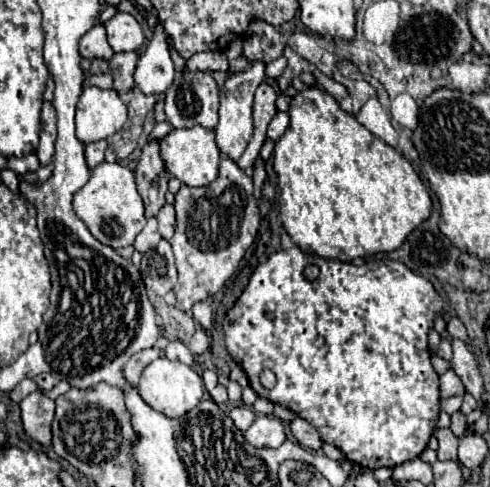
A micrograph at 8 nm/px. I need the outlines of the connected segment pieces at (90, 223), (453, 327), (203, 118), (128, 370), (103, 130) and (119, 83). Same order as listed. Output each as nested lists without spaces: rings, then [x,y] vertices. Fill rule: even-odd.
[[[102,162],[90,172],[90,180],[74,194],[74,212],[78,218],[86,224],[90,234],[94,238],[110,248],[122,248],[128,246],[136,240],[136,236],[142,232],[146,226],[144,218],[144,206],[142,198],[136,192],[136,182],[134,182],[134,172],[128,166],[122,166],[118,162],[108,164]]]
[[[454,316],[454,318],[448,318],[448,322],[446,322],[446,330],[448,330],[448,334],[450,334],[452,338],[460,338],[460,340],[468,342],[466,328],[464,328],[464,324],[462,324],[456,316]]]
[[[184,72],[166,90],[166,118],[174,128],[218,124],[218,86],[210,72]]]
[[[148,348],[148,350],[142,350],[142,352],[134,354],[134,356],[126,362],[126,366],[124,366],[124,370],[122,370],[126,382],[130,382],[130,386],[136,388],[142,370],[144,370],[152,360],[156,360],[156,358],[160,358],[160,356],[164,356],[164,352],[162,352],[162,350],[156,350],[156,348]]]
[[[86,88],[76,106],[76,138],[84,144],[106,140],[126,122],[126,104],[114,90]]]
[[[120,52],[114,54],[114,58],[110,60],[110,74],[114,80],[114,90],[124,96],[126,92],[130,92],[130,88],[134,88],[134,68],[136,68],[136,60],[138,54],[136,52]]]

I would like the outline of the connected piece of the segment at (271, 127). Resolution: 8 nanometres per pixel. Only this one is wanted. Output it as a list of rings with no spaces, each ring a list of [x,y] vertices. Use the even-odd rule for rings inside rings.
[[[278,112],[274,118],[272,118],[272,122],[268,124],[268,134],[266,134],[266,138],[268,140],[278,140],[282,134],[284,134],[284,130],[288,128],[288,114],[286,112]]]

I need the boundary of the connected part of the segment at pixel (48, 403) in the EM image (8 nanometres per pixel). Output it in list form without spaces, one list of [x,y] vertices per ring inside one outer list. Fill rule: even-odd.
[[[26,396],[20,402],[22,424],[30,438],[50,446],[50,424],[54,418],[54,402],[48,396]]]

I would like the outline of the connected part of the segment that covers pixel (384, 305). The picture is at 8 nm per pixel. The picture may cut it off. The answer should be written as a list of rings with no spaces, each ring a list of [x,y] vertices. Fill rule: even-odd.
[[[292,246],[290,250],[274,252],[250,276],[248,286],[244,288],[242,296],[236,300],[234,308],[228,312],[228,316],[224,320],[226,348],[228,348],[230,356],[244,368],[244,372],[246,372],[246,376],[250,380],[250,386],[258,396],[268,398],[270,402],[280,404],[280,406],[292,410],[294,414],[298,414],[300,418],[304,418],[306,422],[310,422],[318,430],[320,438],[326,444],[334,444],[338,450],[342,450],[344,456],[350,462],[356,462],[356,464],[360,464],[364,468],[370,468],[370,470],[382,468],[382,466],[394,468],[394,466],[398,466],[402,462],[416,460],[424,452],[424,448],[428,446],[428,440],[430,440],[430,436],[432,436],[432,432],[436,428],[436,422],[438,422],[440,392],[438,392],[438,374],[434,372],[434,368],[430,364],[428,330],[434,326],[434,318],[442,312],[442,308],[444,308],[444,302],[438,296],[438,292],[434,290],[434,286],[426,278],[414,274],[402,262],[388,260],[388,258],[384,258],[384,260],[366,260],[362,264],[352,264],[352,262],[342,262],[342,260],[324,260],[324,258],[320,258],[316,254],[302,252],[298,246]],[[306,264],[316,264],[320,268],[318,280],[308,282],[302,276],[302,266],[306,266]],[[264,368],[270,368],[276,374],[278,382],[276,382],[276,386],[272,390],[266,390],[258,382],[258,374]]]

